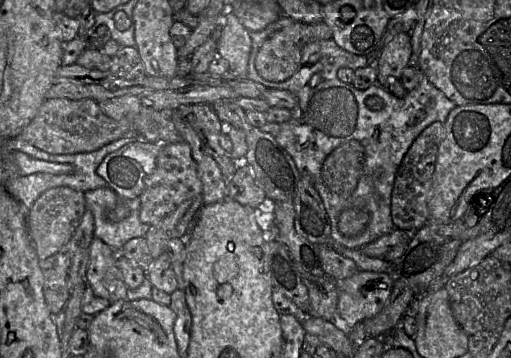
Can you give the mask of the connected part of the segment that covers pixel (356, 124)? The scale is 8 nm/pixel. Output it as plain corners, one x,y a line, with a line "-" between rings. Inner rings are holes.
282,16
264,30
250,32
252,46
248,69
243,76
266,88
288,90
297,97
298,103
290,110
290,119
280,124
275,140
292,157
300,174
308,173
313,179
331,224
333,240
346,248
360,249
394,230
391,199
396,172
419,134
433,122
444,123
456,104
430,83
424,74
421,75
418,86
408,91
402,98
395,97
379,83
375,83
365,90
358,90
352,84
342,82
337,76
340,68
352,70
364,68
368,66
368,59
365,55
356,55
342,49
333,39
317,40
306,44
302,48
301,60
296,72
287,80
273,82
262,78
255,69
255,59
259,49
271,35
295,22
297,21
292,18
-
314,75
319,77
319,82
315,86
311,86
310,81
-
347,208
363,209
370,215
366,228
354,237
345,237
337,226
341,212

